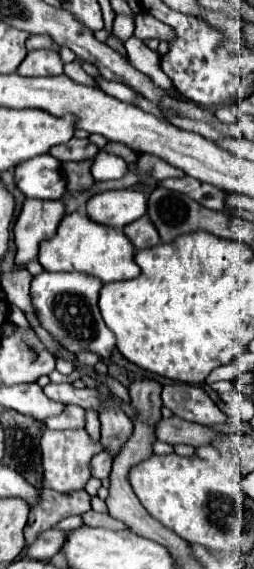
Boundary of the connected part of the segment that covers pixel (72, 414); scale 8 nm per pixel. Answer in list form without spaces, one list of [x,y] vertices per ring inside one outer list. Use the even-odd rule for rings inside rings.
[[[66,406],[66,410],[56,416],[56,418],[48,418],[46,426],[50,430],[68,430],[68,428],[84,428],[86,418],[84,418],[86,410],[78,408],[78,406]]]

